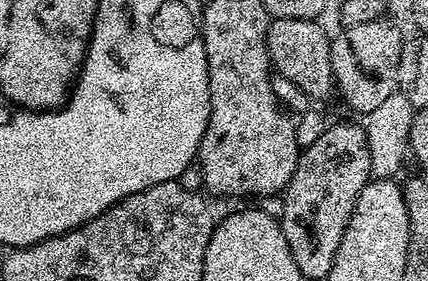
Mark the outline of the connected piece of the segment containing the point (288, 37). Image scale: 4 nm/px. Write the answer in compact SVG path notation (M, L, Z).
M276 18L271 21L266 37L271 67L277 73L279 70L292 85L299 86L310 98L326 98L336 90L330 59L332 38L331 35L326 35L326 30L320 23L321 21L309 18Z

